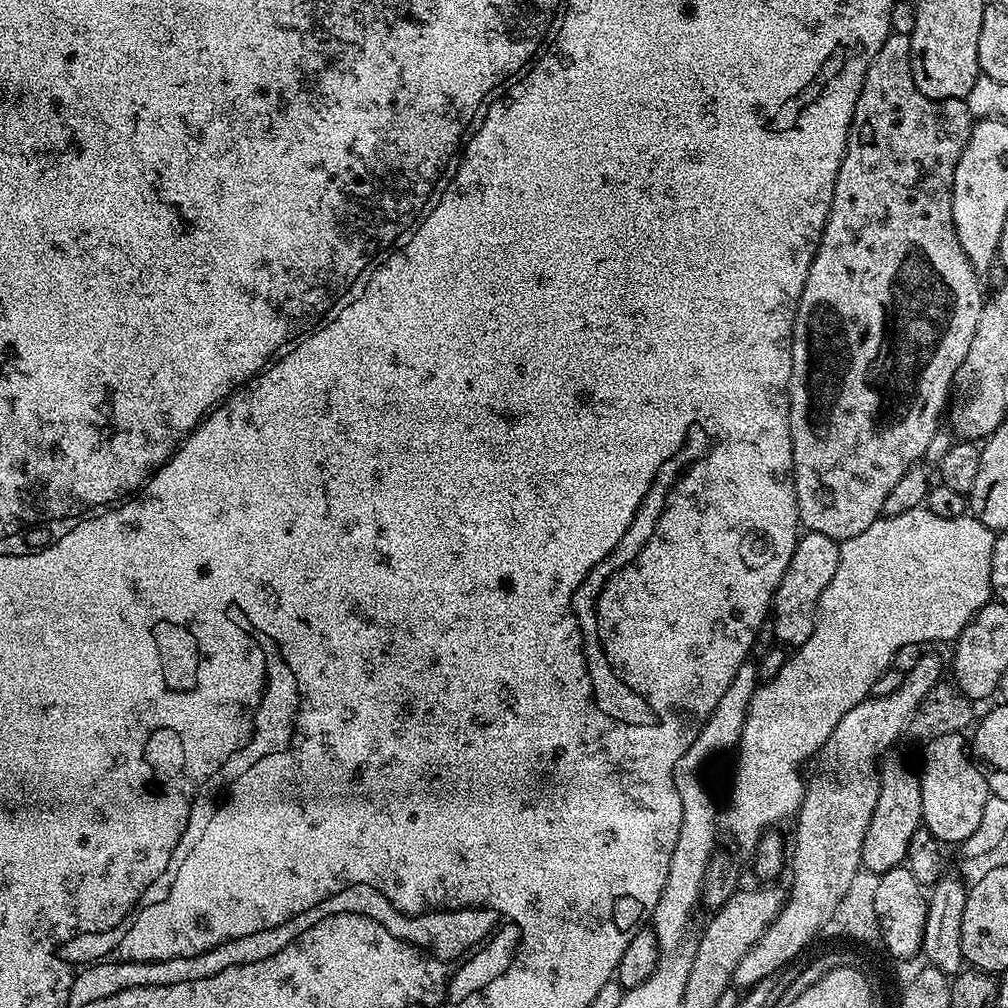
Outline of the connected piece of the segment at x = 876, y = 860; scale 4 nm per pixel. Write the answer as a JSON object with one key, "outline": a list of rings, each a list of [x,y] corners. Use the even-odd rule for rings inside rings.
{"outline":[[[888,754],[883,757],[880,774],[880,793],[878,806],[874,806],[874,814],[870,818],[870,826],[866,826],[866,838],[862,842],[861,865],[872,874],[879,874],[899,868],[906,861],[906,850],[910,850],[910,838],[914,838],[914,830],[922,826],[922,790],[920,778],[915,771],[908,769],[908,764],[900,756]]]}

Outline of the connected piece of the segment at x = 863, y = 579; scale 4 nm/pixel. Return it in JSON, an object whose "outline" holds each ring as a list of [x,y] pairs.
{"outline":[[[926,506],[911,508],[902,514],[894,514],[893,516],[881,515],[880,519],[875,520],[869,528],[862,530],[862,534],[854,534],[854,538],[840,544],[838,570],[834,570],[834,578],[830,578],[830,586],[826,586],[826,590],[822,590],[820,595],[820,607],[816,609],[814,634],[810,634],[810,638],[806,638],[806,642],[793,651],[796,652],[793,656],[791,653],[785,659],[782,670],[778,670],[778,674],[774,674],[772,680],[761,683],[757,687],[754,698],[748,707],[746,722],[742,726],[742,738],[734,752],[736,769],[732,772],[732,805],[725,812],[723,809],[722,812],[723,831],[724,828],[728,831],[729,838],[742,851],[748,852],[747,854],[755,853],[756,843],[764,837],[765,832],[776,826],[779,820],[786,819],[788,815],[791,817],[799,809],[801,802],[804,801],[805,781],[802,779],[802,769],[816,755],[817,750],[822,746],[822,742],[826,742],[826,738],[830,738],[830,734],[834,734],[834,726],[838,726],[838,722],[842,722],[843,716],[849,710],[854,710],[854,706],[858,706],[858,702],[867,700],[872,695],[874,682],[878,682],[878,678],[882,678],[884,671],[892,667],[894,654],[898,650],[902,650],[902,646],[910,646],[911,644],[932,646],[935,640],[955,641],[961,630],[978,615],[985,604],[993,599],[992,551],[995,545],[996,536],[993,529],[988,528],[982,522],[978,522],[975,516],[965,514],[958,518],[938,518],[938,514],[930,514],[930,510]]]}

